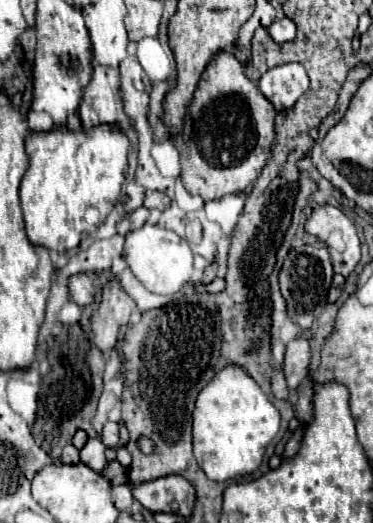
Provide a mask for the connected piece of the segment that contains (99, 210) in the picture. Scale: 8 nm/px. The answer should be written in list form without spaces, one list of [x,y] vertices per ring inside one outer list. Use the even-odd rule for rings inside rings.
[[[101,123],[77,131],[71,131],[63,125],[51,131],[31,131],[25,139],[25,147],[29,155],[29,169],[21,181],[19,197],[23,205],[27,237],[35,245],[43,245],[57,253],[69,253],[77,249],[87,235],[95,233],[97,227],[105,223],[107,215],[119,201],[121,185],[127,175],[127,157],[131,147],[129,137],[113,123]]]

